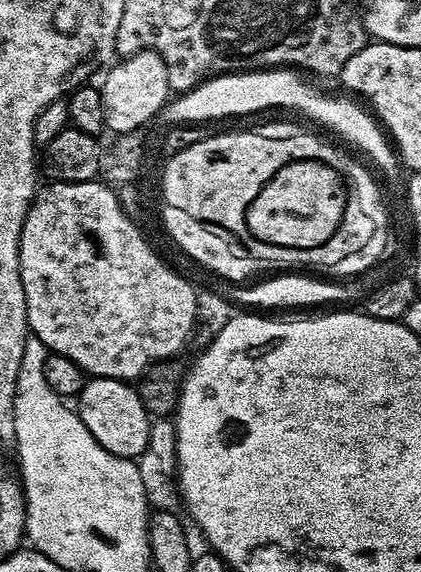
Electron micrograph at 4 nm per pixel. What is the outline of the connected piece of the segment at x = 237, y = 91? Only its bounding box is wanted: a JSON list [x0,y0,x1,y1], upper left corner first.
[160,66,400,176]

